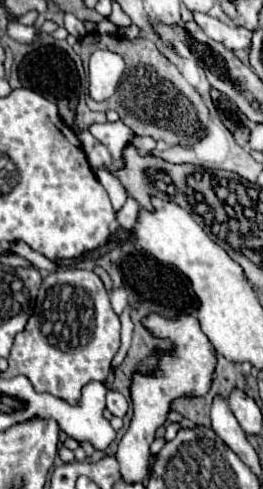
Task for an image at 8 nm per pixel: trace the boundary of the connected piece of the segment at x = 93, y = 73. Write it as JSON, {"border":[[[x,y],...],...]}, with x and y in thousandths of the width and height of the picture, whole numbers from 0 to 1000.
{"border":[[[365,102],[338,121],[335,192],[350,204],[388,209],[418,200],[479,143],[471,119],[418,102]]]}

